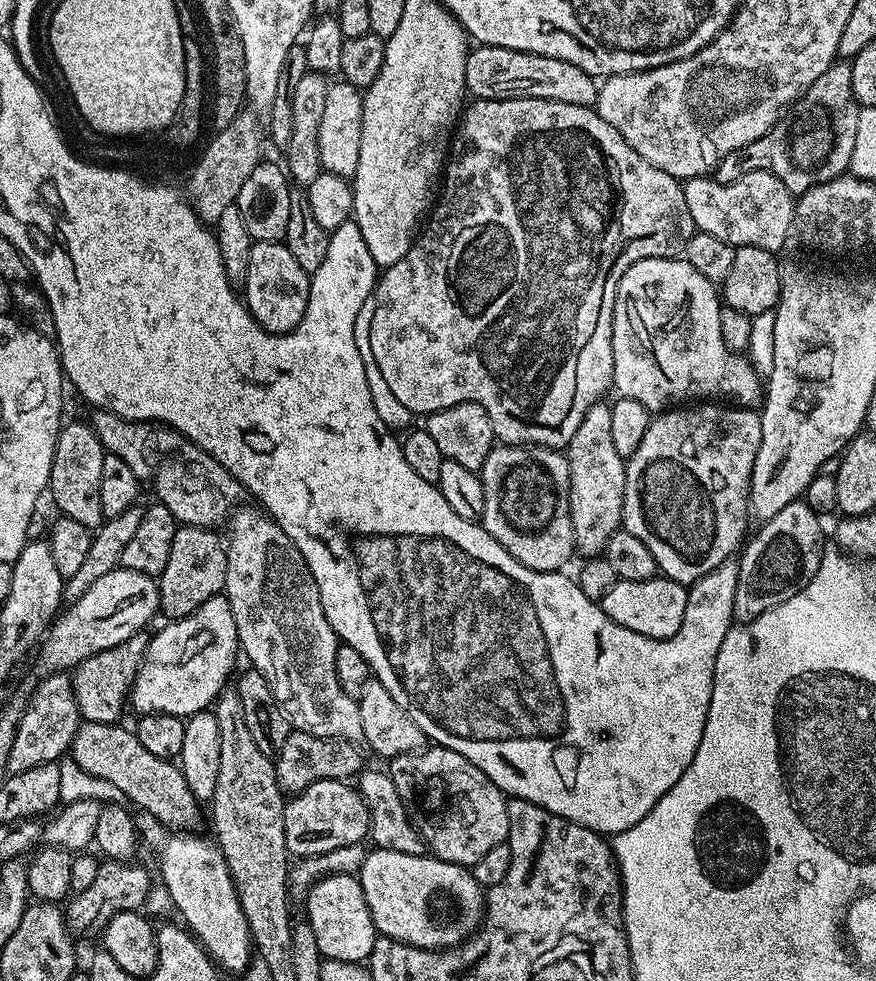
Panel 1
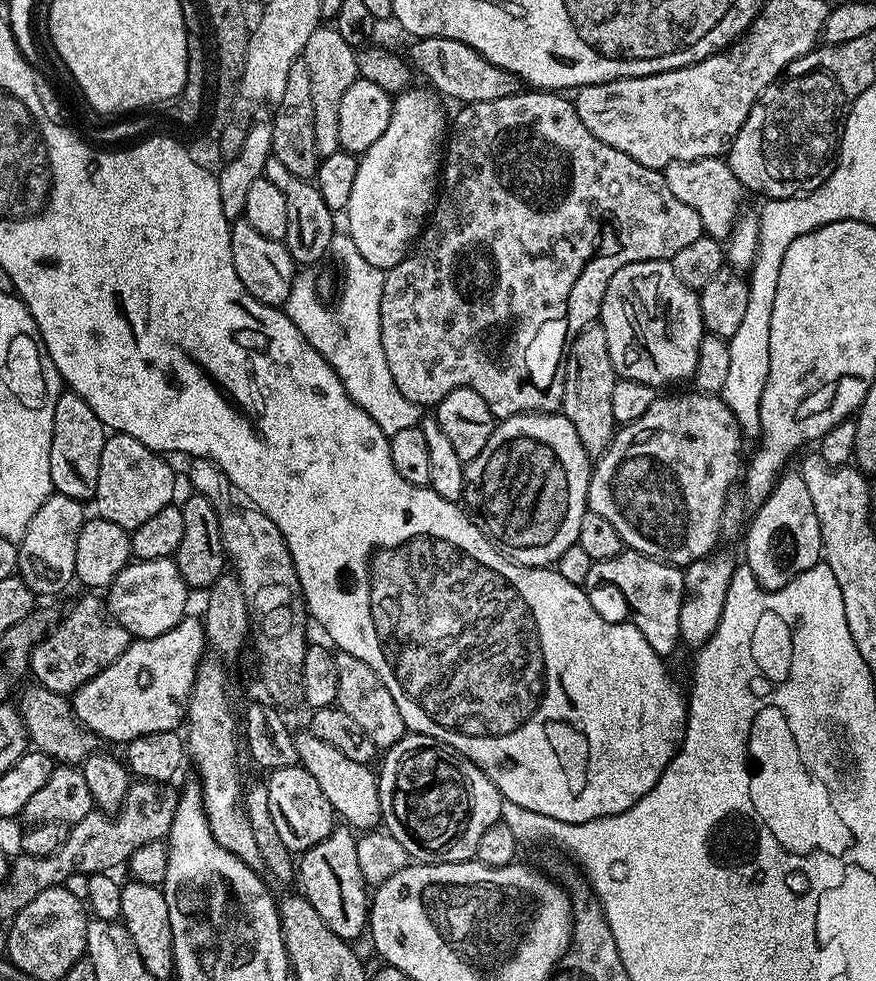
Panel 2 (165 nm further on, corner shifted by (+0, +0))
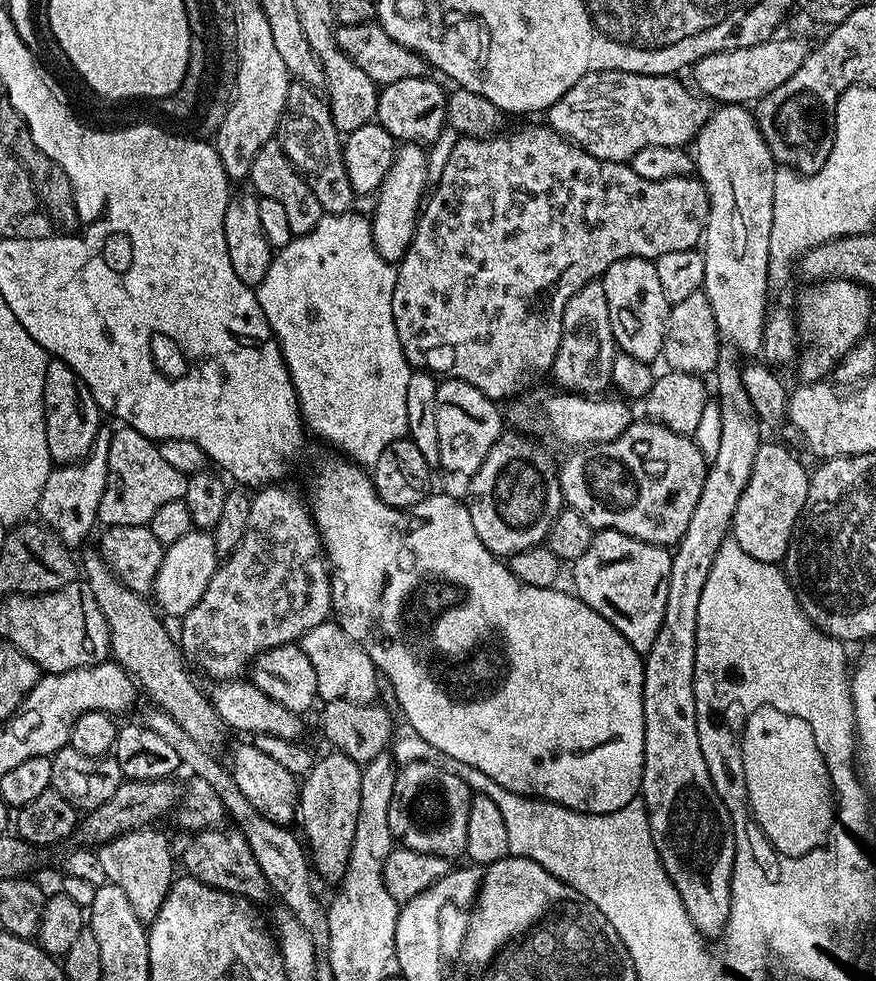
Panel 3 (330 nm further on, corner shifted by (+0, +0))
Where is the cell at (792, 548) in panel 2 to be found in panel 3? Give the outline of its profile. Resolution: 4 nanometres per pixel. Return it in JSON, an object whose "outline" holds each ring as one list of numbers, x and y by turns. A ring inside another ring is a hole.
{"outline":[[761,443,758,454,754,458,754,470,750,470,750,482,746,486,746,490,742,490,742,498,738,498,738,510,734,510,734,518,732,519,731,539,738,542,738,546,742,546,742,550,746,550,746,554,750,554,750,558,758,558,758,562,766,562,767,564,779,565,783,561,789,548,792,547,792,534,796,531,796,525,800,523,800,515,804,512,804,503,808,497,808,478,809,469,804,469,804,464,787,448,784,444,768,444]]}

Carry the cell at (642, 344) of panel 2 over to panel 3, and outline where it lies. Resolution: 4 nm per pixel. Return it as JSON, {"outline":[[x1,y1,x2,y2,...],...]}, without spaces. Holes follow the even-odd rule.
{"outline":[[631,256,625,260,614,262,604,271,602,283,606,290,606,303,610,305,610,326,616,339,616,347,625,356,633,356,639,360,655,361,663,353,664,335,668,329,668,313,670,305,666,294,662,294,662,285,658,283,658,270,655,263,643,260,641,256]]}

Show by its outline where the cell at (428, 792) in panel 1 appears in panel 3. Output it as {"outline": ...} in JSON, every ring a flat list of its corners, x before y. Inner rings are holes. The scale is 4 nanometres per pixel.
{"outline":[[410,760,397,771,390,800,389,824,393,837,403,847,422,854,459,857,466,846,466,822,470,819,470,802,474,795,472,789,460,777,459,771,452,769,451,772,432,760]]}

